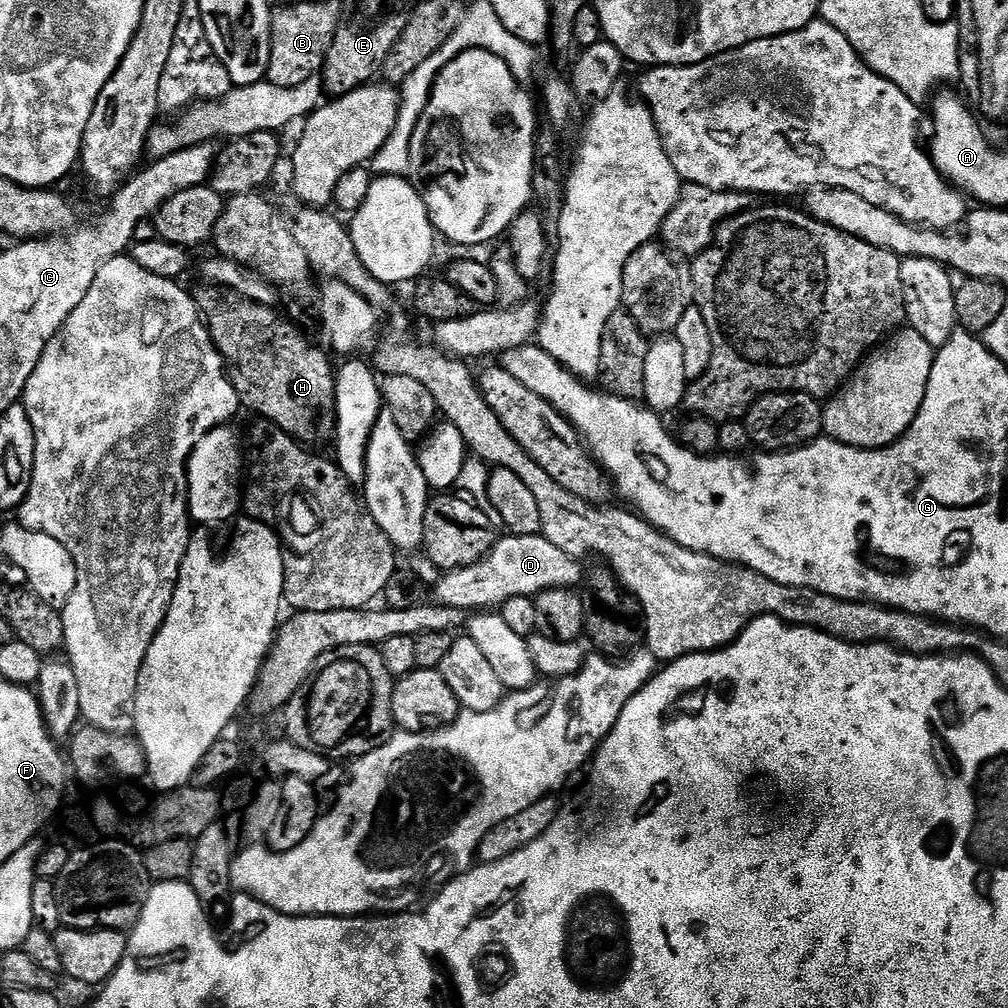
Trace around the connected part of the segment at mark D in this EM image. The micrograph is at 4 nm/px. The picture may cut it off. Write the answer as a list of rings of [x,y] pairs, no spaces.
[[[504,534],[495,546],[476,564],[445,571],[436,584],[435,603],[454,606],[465,612],[496,610],[510,598],[531,596],[535,598],[548,588],[576,588],[585,579],[585,569],[577,557],[565,554],[552,545],[542,534],[539,536],[513,536]]]

